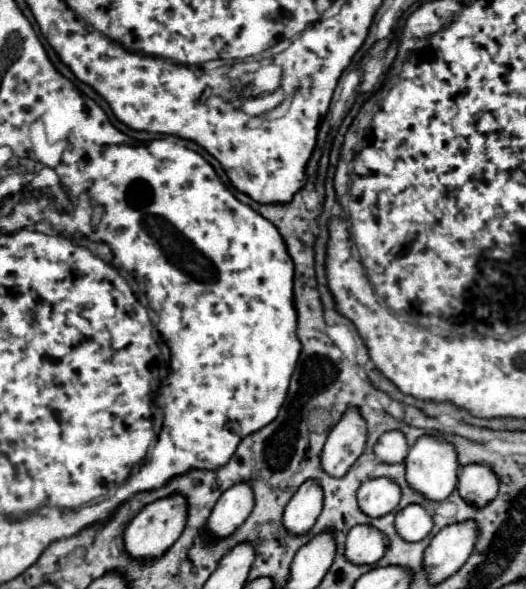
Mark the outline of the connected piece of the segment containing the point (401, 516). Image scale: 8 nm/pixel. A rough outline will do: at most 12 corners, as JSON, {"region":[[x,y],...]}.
{"region":[[412,503],[396,513],[406,541],[424,539],[434,527],[428,509]]}

